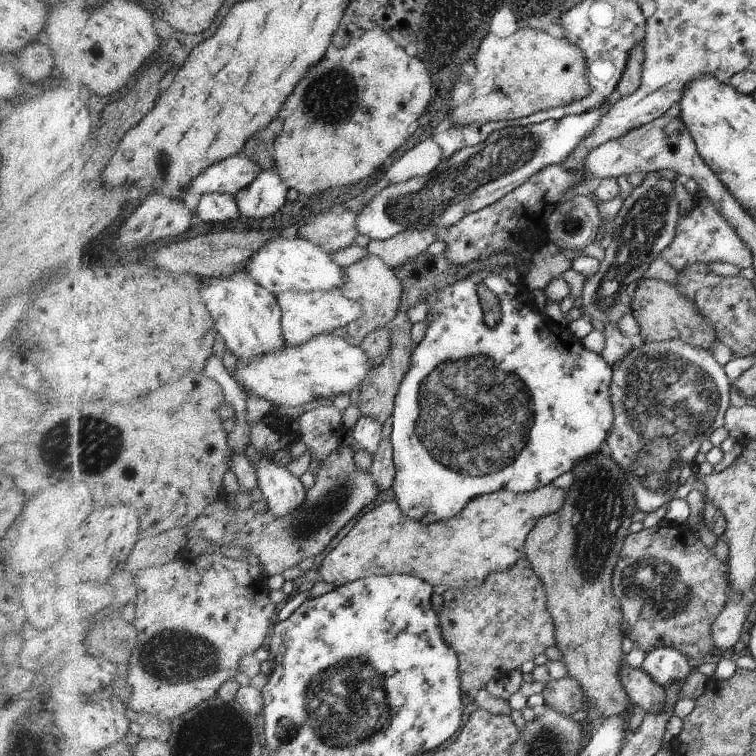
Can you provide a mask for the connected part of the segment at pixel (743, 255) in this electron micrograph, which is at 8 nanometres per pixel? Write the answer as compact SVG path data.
M704 194L694 197L694 205L689 214L679 217L675 237L672 242L662 250L660 258L668 262L678 272L694 263L729 262L740 270L753 266L754 256L749 245L742 240L737 229L722 216L717 205L713 204Z

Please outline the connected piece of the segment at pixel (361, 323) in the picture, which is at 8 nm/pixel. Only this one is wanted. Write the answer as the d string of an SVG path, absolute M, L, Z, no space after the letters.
M367 254L362 260L355 262L351 267L344 269L345 276L348 279L338 288L344 296L362 305L363 315L345 326L347 330L346 341L361 346L362 341L372 332L380 327L389 327L393 318L400 310L402 296L402 284L400 279L394 275L394 269L387 265L381 257Z

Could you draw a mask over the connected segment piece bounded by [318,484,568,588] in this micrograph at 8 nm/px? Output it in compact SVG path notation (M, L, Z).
M552 484L527 493L502 489L470 500L458 516L430 526L406 518L400 512L396 500L384 501L384 504L366 512L346 537L326 554L318 572L324 581L332 582L336 587L374 575L412 574L422 576L422 580L430 580L430 584L434 586L442 584L448 588L476 588L486 580L490 572L510 570L516 564L516 560L525 557L525 540L528 539L529 532L537 526L538 519L561 511L565 504L564 500L568 498L566 494L566 490L560 490Z

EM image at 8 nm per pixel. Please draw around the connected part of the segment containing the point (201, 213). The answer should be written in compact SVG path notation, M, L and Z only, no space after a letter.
M209 193L202 197L197 206L197 216L203 224L238 220L242 215L238 196L230 193Z

